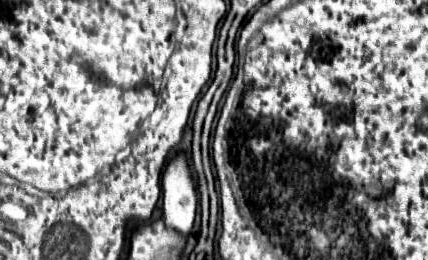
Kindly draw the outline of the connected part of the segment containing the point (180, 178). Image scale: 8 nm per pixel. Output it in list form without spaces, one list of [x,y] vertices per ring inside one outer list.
[[[185,156],[169,162],[163,174],[163,222],[169,230],[189,236],[197,210],[197,190]]]

